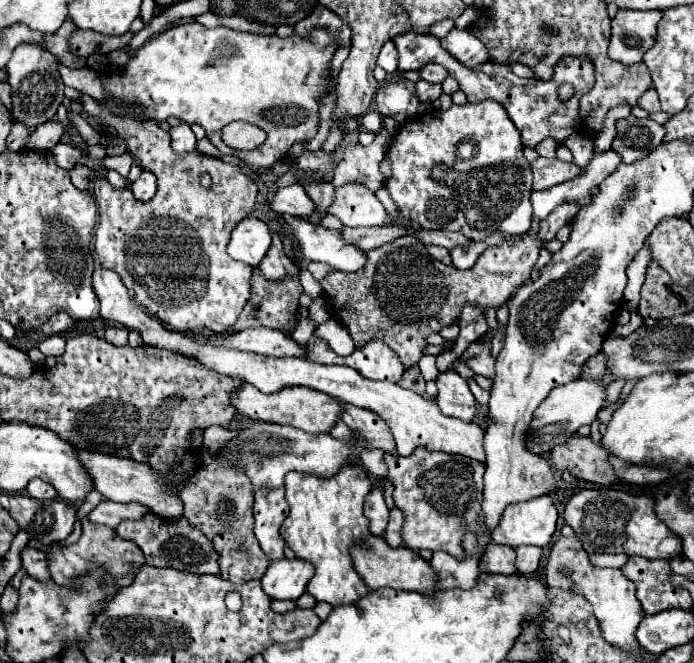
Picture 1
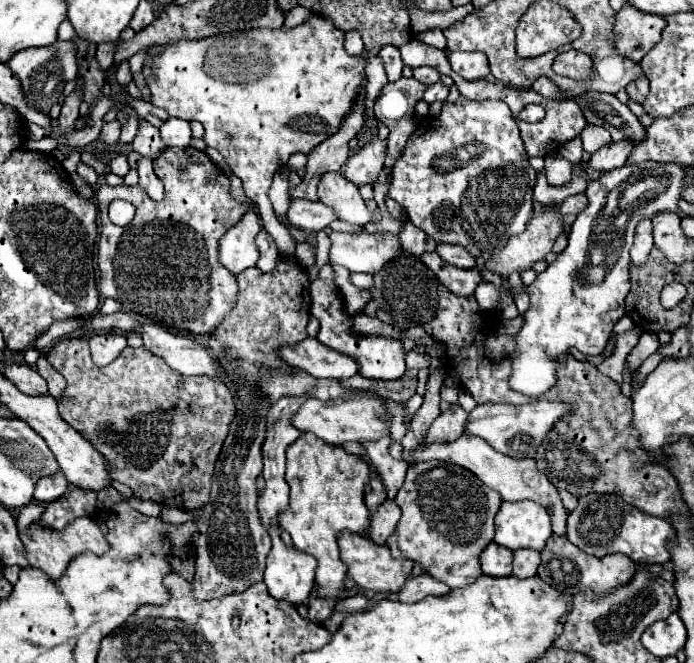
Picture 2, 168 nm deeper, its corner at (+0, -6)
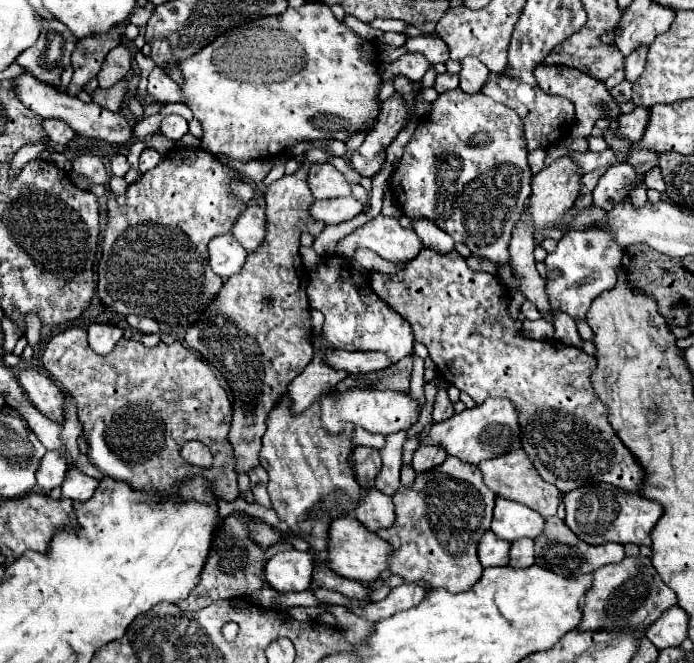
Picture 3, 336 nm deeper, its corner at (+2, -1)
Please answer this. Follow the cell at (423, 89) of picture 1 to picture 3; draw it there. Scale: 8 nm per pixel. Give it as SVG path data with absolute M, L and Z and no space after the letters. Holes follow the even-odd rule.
M439 74L437 76L437 82L435 82L435 90L441 94L441 92L447 92L447 90L455 90L459 88L459 76L457 74Z

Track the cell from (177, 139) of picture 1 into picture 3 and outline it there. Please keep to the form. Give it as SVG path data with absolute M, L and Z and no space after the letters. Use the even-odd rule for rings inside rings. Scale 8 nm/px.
M177 114L165 116L161 122L161 132L163 132L163 136L177 142L183 138L183 134L187 134L187 120L183 116L177 116Z

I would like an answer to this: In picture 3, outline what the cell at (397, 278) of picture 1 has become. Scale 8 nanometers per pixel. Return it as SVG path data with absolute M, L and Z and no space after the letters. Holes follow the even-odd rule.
M563 156L559 160L555 160L553 164L545 166L531 182L533 186L533 192L531 192L531 198L529 198L529 212L533 216L533 222L537 228L551 228L555 226L555 222L573 206L573 202L577 200L579 196L579 190L581 190L581 168L573 162L573 158L569 156Z

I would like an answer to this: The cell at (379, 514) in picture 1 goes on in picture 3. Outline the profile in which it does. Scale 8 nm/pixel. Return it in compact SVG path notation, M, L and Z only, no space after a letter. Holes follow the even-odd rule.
M359 446L355 450L355 474L357 474L357 482L361 486L373 486L375 484L375 476L379 472L379 462L381 462L381 454L377 448L371 446Z

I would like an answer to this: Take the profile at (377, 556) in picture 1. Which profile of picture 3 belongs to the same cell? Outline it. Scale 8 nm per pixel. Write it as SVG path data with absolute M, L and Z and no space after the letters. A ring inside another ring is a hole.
M351 514L339 516L329 524L329 568L337 572L343 578L349 580L359 580L359 582L375 582L381 572L387 568L387 558L391 554L391 546L387 546L385 540L381 540L375 532L367 530L363 524L357 522Z

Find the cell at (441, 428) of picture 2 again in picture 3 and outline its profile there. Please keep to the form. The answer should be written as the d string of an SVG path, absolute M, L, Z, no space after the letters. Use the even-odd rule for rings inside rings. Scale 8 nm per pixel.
M419 446L413 456L413 470L417 474L423 474L435 466L439 466L445 460L445 450L441 446Z

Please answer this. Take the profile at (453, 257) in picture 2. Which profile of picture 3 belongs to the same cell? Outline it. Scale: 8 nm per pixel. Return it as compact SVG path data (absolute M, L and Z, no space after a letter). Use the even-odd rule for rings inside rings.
M415 218L413 220L413 230L417 232L417 236L421 238L425 248L431 250L439 250L441 254L451 252L453 250L453 238L449 234L445 234L443 230L439 230L431 220L427 218Z

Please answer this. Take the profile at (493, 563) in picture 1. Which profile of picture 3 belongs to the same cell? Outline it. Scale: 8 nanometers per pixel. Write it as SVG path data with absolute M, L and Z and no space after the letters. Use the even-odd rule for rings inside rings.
M487 530L479 542L479 560L483 568L489 566L507 566L509 562L509 542L497 538L491 530Z

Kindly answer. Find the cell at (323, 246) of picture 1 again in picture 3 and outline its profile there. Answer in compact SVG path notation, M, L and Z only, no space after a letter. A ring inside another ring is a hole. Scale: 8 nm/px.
M379 214L337 244L337 252L353 258L357 248L369 248L389 262L411 262L425 246L413 228L403 228L397 218Z

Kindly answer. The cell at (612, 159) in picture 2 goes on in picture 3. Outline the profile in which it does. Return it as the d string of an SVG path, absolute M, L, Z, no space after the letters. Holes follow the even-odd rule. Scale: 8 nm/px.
M637 106L633 112L621 114L617 122L619 122L619 134L621 136L629 138L631 142L639 142L643 138L645 126L649 122L649 108Z

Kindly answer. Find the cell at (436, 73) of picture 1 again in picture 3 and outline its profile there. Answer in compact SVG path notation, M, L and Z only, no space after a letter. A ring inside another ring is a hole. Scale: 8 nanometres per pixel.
M407 52L401 58L397 58L395 62L383 64L381 67L381 78L383 82L386 82L393 74L403 74L409 80L419 80L429 70L429 66L431 64L427 62L427 58L423 58L423 54Z

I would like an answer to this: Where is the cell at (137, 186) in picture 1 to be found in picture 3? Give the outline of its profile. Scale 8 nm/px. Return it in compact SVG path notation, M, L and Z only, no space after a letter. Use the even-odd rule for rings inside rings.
M145 148L145 150L141 152L139 170L141 170L141 172L147 172L147 170L155 168L155 166L157 166L161 160L163 160L163 156L161 156L157 150L153 150L153 148Z

